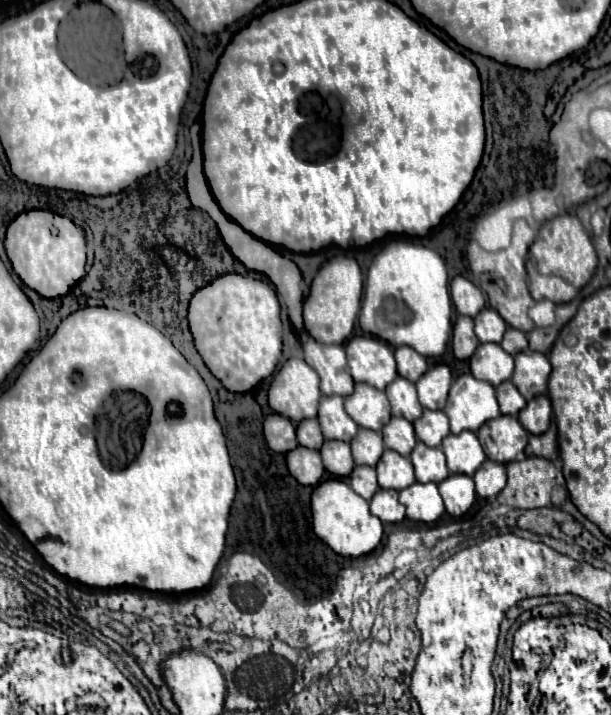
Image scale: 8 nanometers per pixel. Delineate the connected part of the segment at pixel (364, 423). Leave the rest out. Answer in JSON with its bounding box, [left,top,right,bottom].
[344,384,390,430]

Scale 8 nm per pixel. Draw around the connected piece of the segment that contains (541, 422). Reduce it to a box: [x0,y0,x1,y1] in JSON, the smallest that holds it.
[518,394,552,434]

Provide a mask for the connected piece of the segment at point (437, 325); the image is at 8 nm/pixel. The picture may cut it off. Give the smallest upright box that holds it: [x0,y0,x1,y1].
[360,238,452,358]

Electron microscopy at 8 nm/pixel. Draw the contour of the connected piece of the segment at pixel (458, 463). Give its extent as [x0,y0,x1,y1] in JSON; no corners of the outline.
[442,432,486,476]

